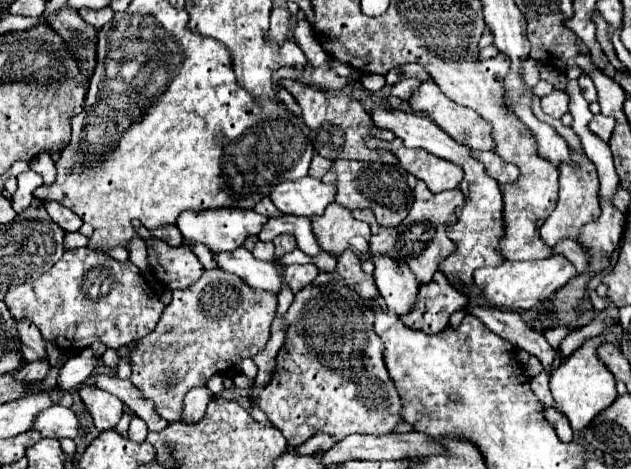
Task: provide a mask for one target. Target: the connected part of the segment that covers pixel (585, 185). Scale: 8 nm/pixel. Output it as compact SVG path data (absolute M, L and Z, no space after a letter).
M571 147L570 149L572 159L582 167L582 171L576 173L576 171L572 171L572 167L560 167L560 199L558 199L558 205L552 211L552 215L540 227L540 237L550 247L556 247L562 239L574 239L576 241L580 237L580 229L586 223L596 221L600 217L596 167L590 163L590 159L586 159L584 153L576 152Z

